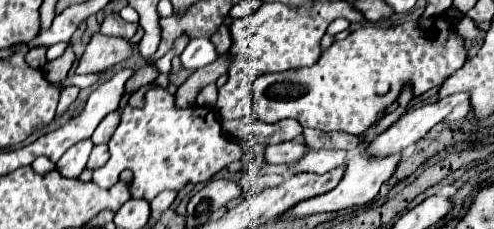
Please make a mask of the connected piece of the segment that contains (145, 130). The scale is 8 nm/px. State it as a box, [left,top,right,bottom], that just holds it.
[92,86,245,202]

